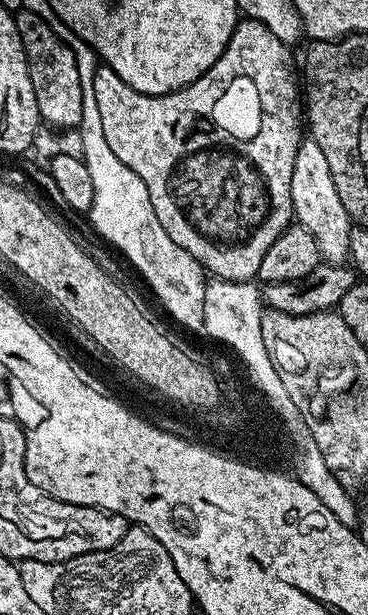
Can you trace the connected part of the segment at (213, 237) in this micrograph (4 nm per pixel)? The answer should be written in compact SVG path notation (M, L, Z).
M244 19L239 22L238 28L232 32L232 38L222 51L222 55L210 66L194 83L187 85L166 95L146 95L137 93L134 87L122 83L118 75L109 65L97 64L94 71L94 100L98 102L98 115L102 119L102 135L106 135L106 143L110 143L110 151L146 183L146 191L150 191L150 203L154 207L154 215L158 215L158 223L166 227L166 235L178 243L178 247L191 255L198 264L203 267L213 278L221 281L252 281L256 277L258 266L270 251L270 243L282 235L289 225L293 224L294 214L292 211L292 200L290 199L290 177L294 175L294 155L298 151L302 140L302 105L296 100L301 100L302 93L298 88L298 61L292 58L293 50L286 43L270 31L261 21Z

